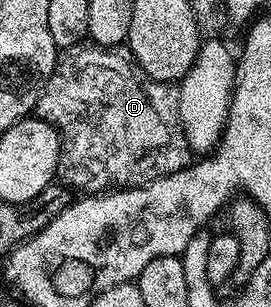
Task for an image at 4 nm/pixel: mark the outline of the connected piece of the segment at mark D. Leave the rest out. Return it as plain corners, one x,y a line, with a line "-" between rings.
85,47
70,48
58,55
57,65
45,81
35,109
36,119
52,124
61,138
57,176
70,189
78,188
78,193
104,194
110,190
139,188
190,167
191,151
181,129
178,89
172,83
139,75
124,55
116,56
116,51

